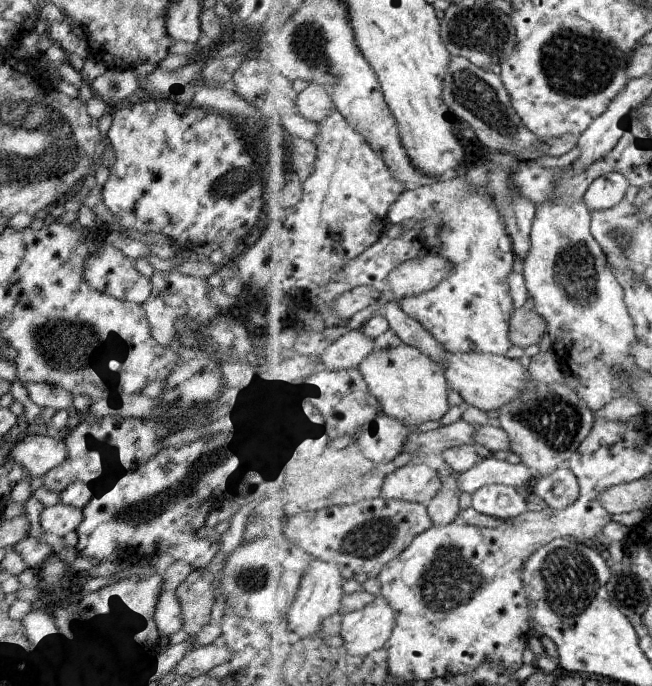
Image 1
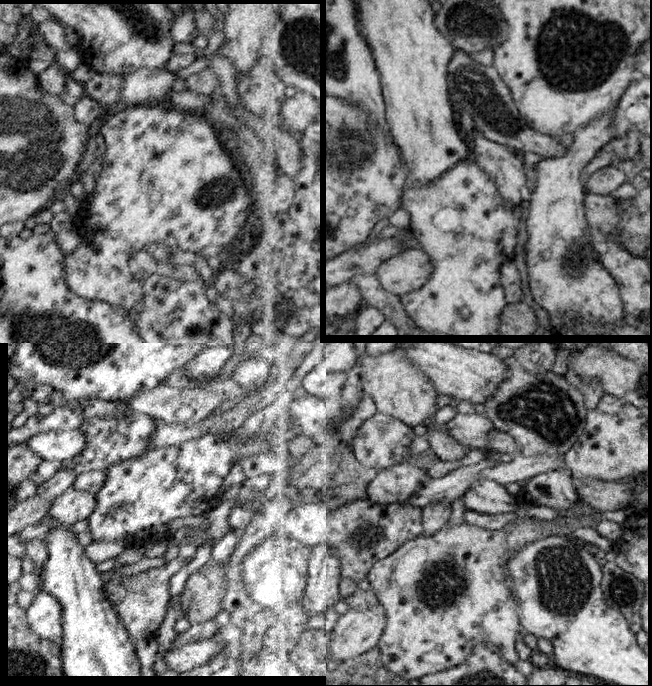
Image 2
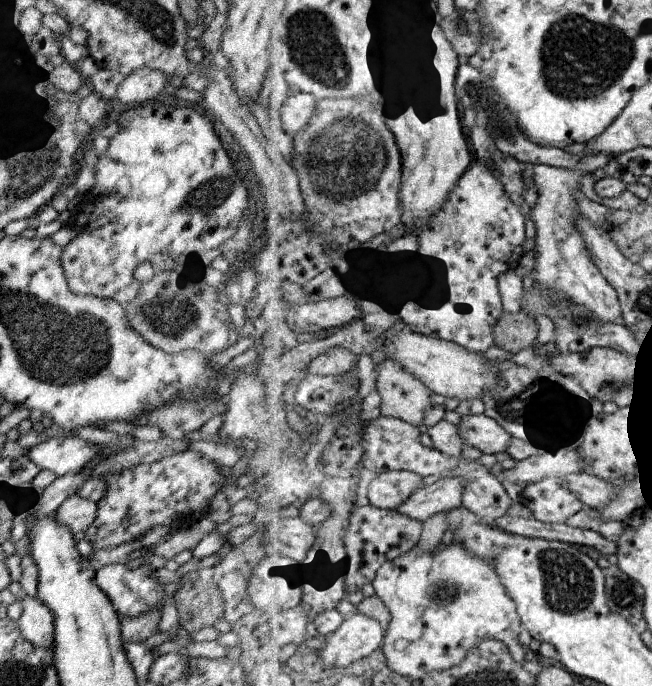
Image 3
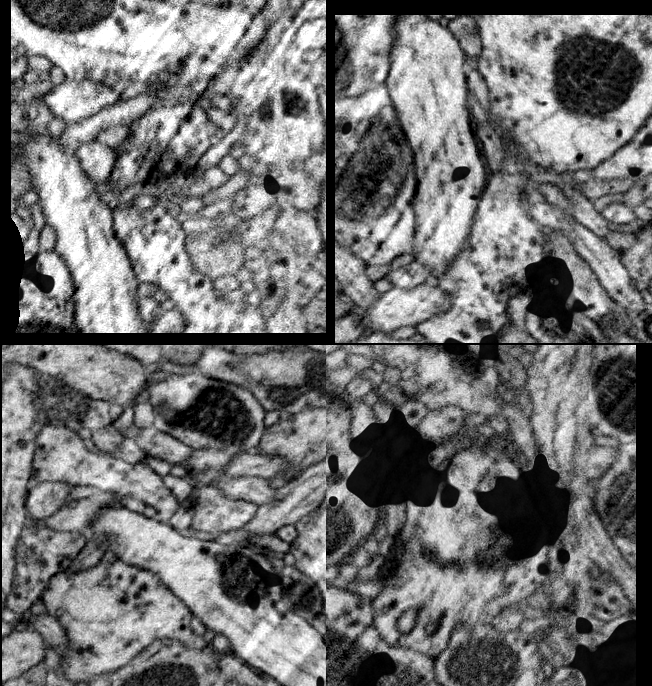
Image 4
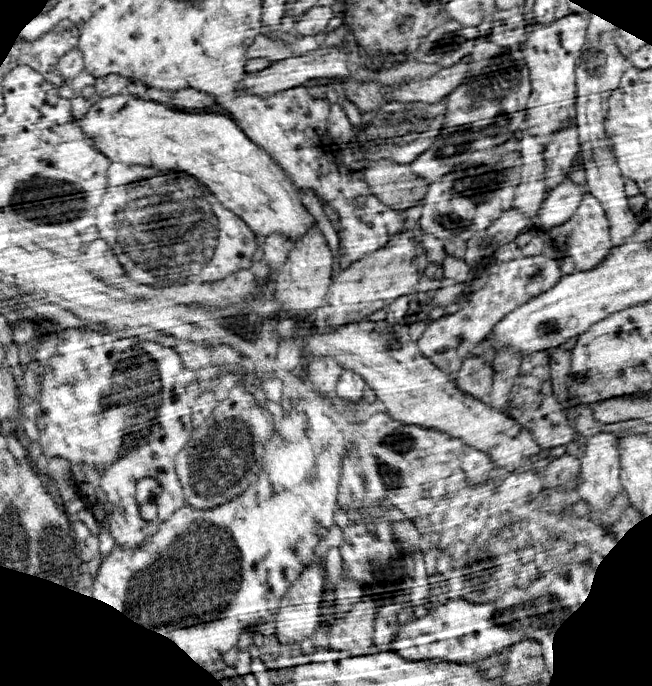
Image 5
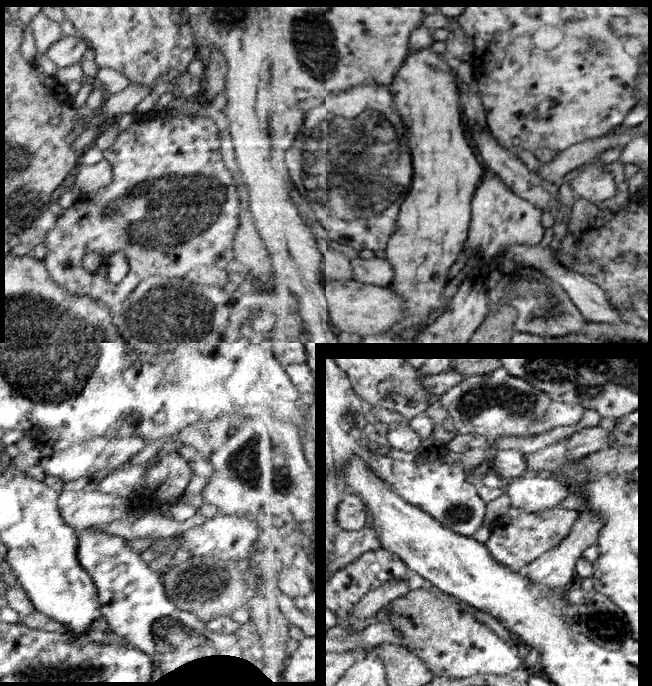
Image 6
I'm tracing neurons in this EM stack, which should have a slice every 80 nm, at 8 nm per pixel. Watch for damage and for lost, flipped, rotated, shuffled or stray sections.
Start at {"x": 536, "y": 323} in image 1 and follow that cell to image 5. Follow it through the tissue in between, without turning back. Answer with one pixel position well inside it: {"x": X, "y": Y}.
{"x": 394, "y": 182}

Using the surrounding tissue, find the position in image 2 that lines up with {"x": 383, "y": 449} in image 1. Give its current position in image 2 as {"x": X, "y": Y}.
{"x": 378, "y": 447}

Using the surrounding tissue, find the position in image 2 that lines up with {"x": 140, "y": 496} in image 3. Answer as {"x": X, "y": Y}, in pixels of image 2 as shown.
{"x": 147, "y": 485}

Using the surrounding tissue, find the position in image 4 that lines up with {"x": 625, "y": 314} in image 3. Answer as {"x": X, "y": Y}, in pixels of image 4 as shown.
{"x": 634, "y": 338}

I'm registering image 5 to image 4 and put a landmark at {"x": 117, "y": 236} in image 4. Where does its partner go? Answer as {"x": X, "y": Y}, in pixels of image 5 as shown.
{"x": 426, "y": 661}

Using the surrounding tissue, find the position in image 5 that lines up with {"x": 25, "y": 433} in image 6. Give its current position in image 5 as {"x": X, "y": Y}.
{"x": 249, "y": 632}

